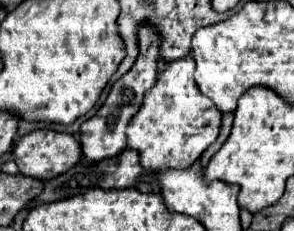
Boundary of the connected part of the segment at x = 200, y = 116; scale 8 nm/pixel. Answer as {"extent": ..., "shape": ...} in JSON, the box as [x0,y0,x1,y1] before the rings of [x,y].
{"extent":[128,57,222,169],"shape":[[[192,57],[166,63],[160,71],[156,85],[144,95],[144,103],[128,123],[128,147],[140,151],[144,169],[184,169],[192,165],[218,137],[222,113],[218,107],[196,89]]]}

